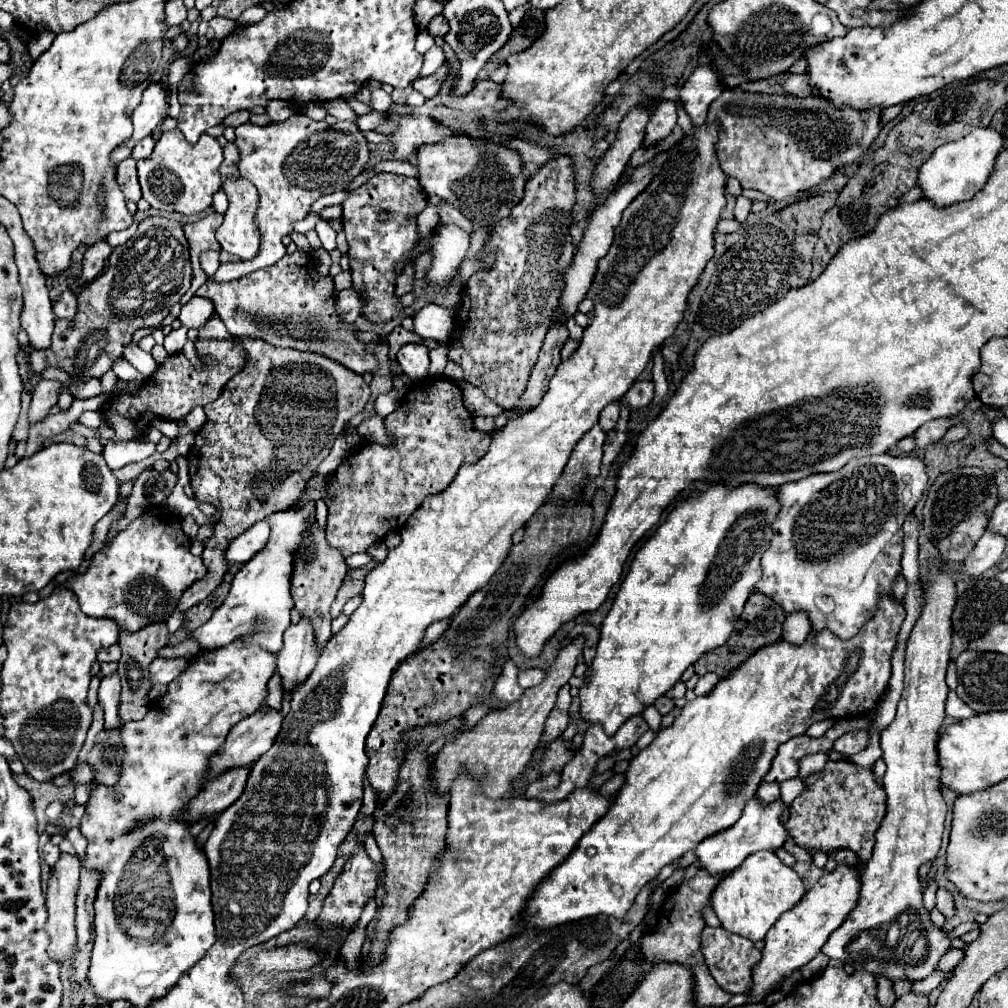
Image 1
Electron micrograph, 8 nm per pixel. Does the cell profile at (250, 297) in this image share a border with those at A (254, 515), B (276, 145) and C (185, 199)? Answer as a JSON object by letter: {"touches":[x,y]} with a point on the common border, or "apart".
{"A":{"touches":[303,351]},"B":{"touches":[250,273]},"C":"apart"}

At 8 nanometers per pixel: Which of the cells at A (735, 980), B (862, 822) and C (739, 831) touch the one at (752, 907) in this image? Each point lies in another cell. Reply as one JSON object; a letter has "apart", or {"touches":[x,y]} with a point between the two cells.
{"A":{"touches":[737,933]},"B":"apart","C":{"touches":[746,857]}}

